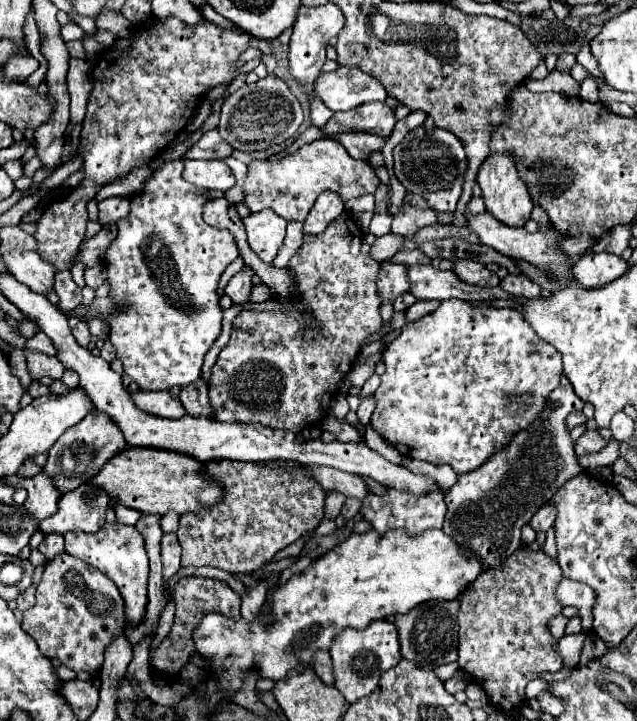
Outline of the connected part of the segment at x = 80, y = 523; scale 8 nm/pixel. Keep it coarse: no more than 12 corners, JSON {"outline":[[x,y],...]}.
{"outline":[[82,484],[58,512],[40,522],[44,534],[98,532],[108,494]]}

